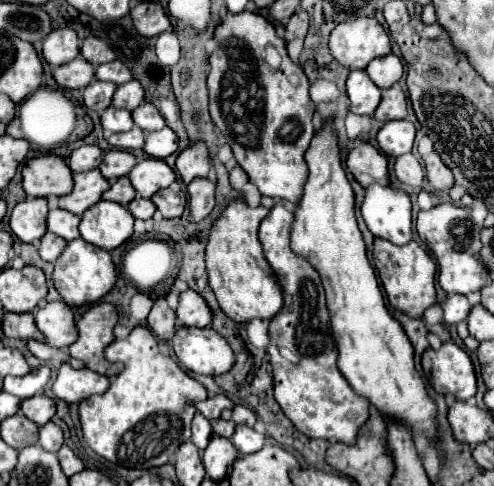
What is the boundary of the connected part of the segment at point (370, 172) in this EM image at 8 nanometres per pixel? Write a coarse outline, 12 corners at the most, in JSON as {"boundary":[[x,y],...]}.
{"boundary":[[362,138],[348,140],[346,166],[364,188],[388,184],[388,160]]}

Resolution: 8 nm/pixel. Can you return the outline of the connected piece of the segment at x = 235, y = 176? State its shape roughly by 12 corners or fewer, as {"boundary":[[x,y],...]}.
{"boundary":[[240,166],[230,170],[230,184],[242,190],[248,182],[246,172]]}

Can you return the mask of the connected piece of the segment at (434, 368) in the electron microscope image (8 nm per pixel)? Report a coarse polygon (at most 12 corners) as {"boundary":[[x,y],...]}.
{"boundary":[[450,340],[424,350],[434,390],[468,400],[476,394],[472,360]]}

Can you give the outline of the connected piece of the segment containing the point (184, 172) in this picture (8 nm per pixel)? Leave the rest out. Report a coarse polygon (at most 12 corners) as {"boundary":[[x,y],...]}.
{"boundary":[[206,144],[182,150],[176,170],[184,184],[210,174]]}

